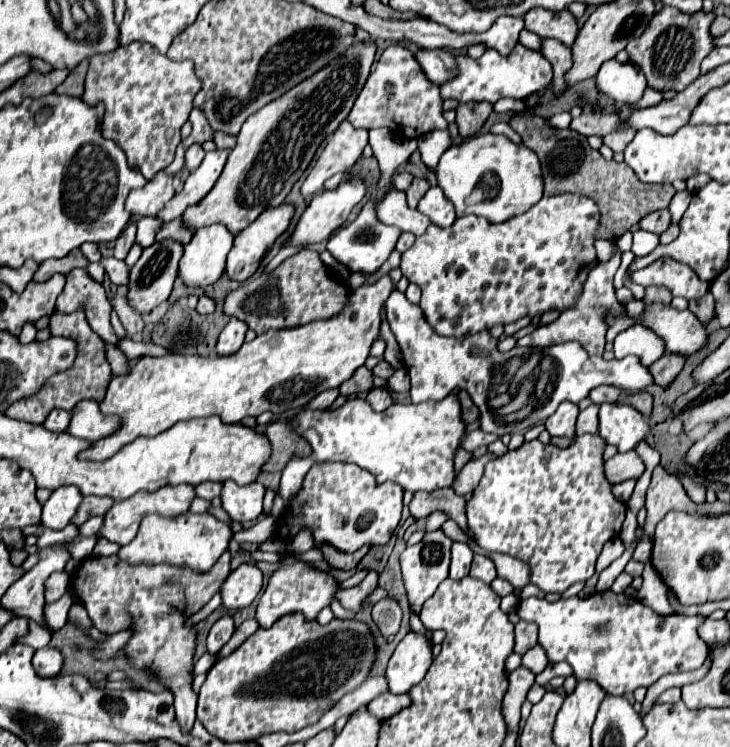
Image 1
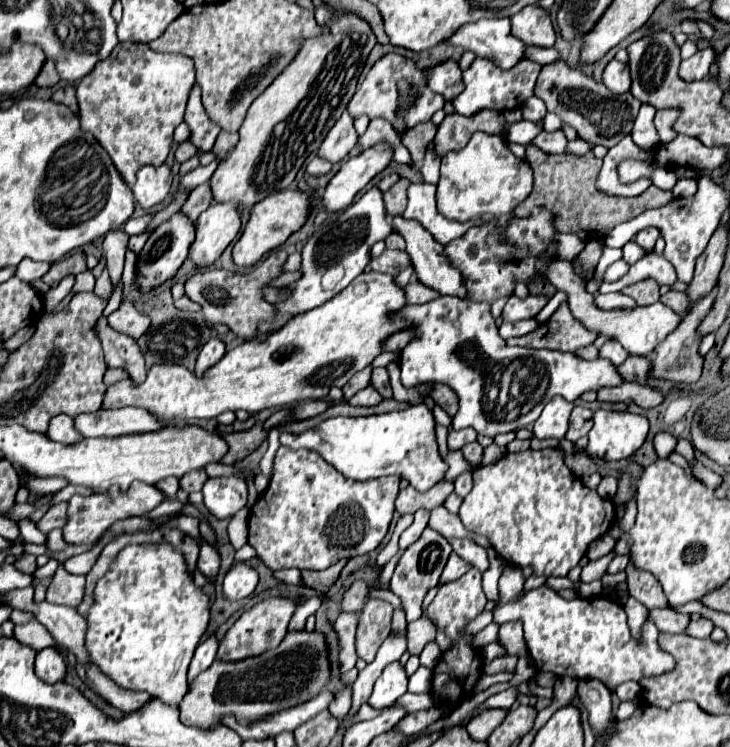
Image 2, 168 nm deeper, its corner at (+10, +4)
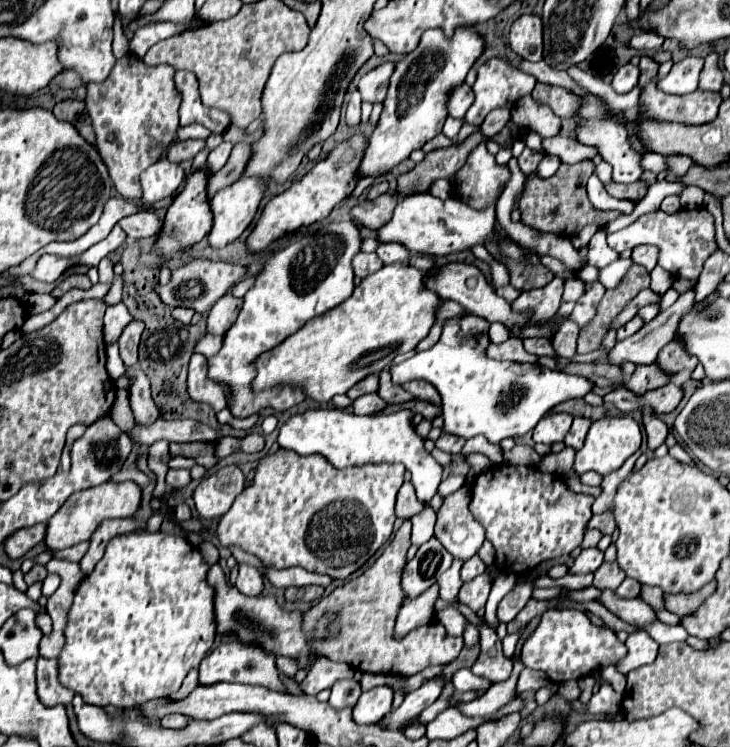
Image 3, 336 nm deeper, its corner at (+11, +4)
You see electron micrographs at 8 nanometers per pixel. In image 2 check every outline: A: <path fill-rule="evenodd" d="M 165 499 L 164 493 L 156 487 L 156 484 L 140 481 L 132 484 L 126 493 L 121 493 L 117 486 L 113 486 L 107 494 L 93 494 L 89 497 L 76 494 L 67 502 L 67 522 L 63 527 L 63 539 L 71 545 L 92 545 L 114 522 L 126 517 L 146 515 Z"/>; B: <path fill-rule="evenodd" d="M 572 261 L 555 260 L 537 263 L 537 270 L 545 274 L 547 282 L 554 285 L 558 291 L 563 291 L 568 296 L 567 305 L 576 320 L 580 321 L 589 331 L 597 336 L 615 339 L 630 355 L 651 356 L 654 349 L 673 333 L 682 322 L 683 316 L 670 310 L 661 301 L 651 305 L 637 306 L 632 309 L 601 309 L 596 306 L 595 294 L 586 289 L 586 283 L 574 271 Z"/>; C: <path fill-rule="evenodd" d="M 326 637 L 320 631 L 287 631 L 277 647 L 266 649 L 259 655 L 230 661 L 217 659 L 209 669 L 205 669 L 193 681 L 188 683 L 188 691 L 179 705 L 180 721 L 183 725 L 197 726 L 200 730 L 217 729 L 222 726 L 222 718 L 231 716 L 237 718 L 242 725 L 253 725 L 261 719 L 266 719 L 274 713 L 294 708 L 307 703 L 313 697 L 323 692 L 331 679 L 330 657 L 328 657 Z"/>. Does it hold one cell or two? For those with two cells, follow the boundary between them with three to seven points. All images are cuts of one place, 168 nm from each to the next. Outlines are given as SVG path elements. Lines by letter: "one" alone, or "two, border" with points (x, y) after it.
A: one
B: one
C: one

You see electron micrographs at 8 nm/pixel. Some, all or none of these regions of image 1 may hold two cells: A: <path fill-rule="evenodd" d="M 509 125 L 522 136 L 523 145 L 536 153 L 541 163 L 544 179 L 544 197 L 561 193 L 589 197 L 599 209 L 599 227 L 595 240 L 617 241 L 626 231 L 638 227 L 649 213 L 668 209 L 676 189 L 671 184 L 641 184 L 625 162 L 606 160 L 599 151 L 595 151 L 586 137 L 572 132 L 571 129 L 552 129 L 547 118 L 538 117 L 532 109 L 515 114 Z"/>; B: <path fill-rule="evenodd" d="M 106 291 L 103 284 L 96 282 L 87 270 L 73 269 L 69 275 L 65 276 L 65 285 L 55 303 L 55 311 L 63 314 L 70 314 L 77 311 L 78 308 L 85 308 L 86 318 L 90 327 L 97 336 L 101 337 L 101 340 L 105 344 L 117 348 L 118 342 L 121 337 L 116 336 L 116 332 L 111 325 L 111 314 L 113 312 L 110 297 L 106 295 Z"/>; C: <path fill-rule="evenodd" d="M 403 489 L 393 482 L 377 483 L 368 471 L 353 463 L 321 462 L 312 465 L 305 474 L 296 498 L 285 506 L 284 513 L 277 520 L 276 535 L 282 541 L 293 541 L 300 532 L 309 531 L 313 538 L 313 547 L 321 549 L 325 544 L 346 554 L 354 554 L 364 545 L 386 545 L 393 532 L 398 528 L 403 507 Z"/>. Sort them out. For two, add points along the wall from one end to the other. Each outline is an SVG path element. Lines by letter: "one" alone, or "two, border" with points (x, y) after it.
A: one
B: one
C: one

